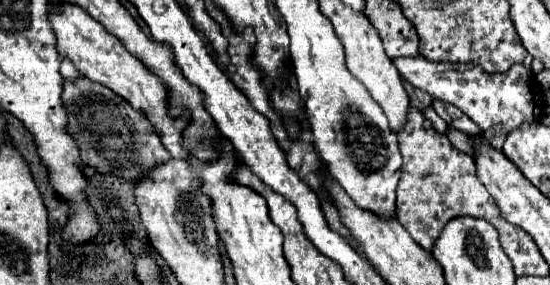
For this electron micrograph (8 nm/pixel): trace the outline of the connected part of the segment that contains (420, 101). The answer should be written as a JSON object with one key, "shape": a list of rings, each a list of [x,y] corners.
{"shape":[[[403,83],[403,87],[405,87],[407,95],[409,95],[409,103],[411,103],[411,107],[425,109],[425,107],[431,105],[431,95],[429,95],[429,93],[425,93],[425,91],[421,91],[421,89],[415,89],[415,87],[409,87],[407,83]]]}

